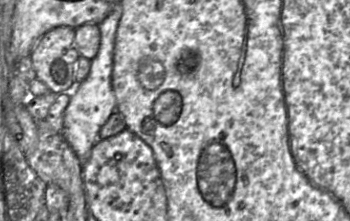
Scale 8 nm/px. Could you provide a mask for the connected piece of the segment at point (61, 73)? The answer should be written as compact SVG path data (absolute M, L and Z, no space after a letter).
M56 27L45 33L30 54L36 79L44 83L56 94L70 93L74 82L76 63L80 57L75 44L75 29L72 27Z

